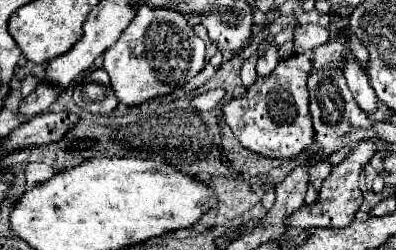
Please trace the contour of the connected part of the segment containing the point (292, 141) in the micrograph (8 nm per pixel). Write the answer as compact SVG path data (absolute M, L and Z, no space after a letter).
M347 29L349 45L341 43L339 37L335 37L331 43L319 45L307 53L291 55L285 61L279 61L279 65L273 69L273 73L265 79L257 79L245 93L245 99L231 99L223 105L223 115L227 125L233 129L239 143L259 155L265 157L295 157L303 149L309 149L313 145L313 125L309 115L309 93L307 93L307 77L313 67L317 69L329 69L329 67L341 67L341 59L347 49L353 51L355 59L361 67L367 65L367 49L363 43Z

